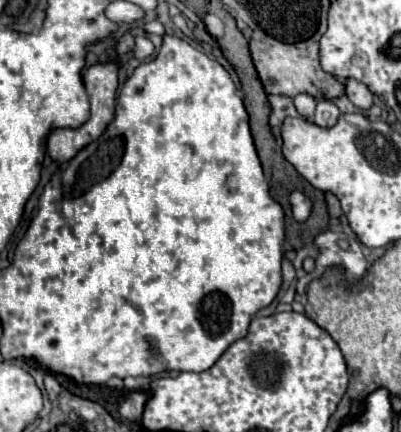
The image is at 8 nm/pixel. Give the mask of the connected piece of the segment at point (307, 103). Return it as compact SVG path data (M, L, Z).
M297 95L297 97L293 99L293 103L295 103L295 109L299 111L301 117L305 117L305 119L311 119L311 117L313 117L317 101L315 101L311 95Z

